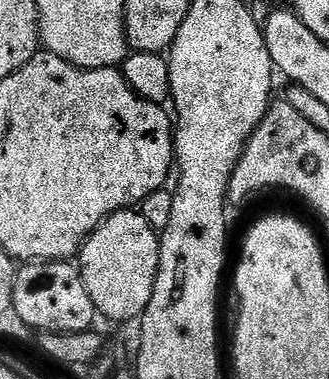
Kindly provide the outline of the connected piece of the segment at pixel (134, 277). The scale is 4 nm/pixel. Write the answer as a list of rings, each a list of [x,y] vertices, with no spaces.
[[[128,209],[110,215],[99,228],[87,238],[82,251],[77,256],[79,275],[85,281],[85,289],[93,301],[96,312],[115,323],[127,323],[130,319],[138,320],[143,310],[149,305],[149,297],[153,297],[153,285],[159,272],[159,245],[161,239],[155,230],[145,221],[138,210]]]

